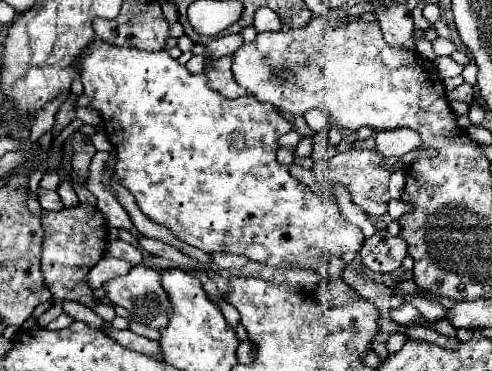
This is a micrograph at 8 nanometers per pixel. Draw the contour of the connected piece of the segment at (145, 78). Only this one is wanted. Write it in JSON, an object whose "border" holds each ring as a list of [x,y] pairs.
{"border":[[[94,39],[86,47],[82,57],[78,57],[76,67],[80,71],[84,95],[90,97],[90,107],[100,111],[106,135],[108,135],[110,143],[114,145],[114,149],[118,151],[118,179],[120,179],[120,183],[134,195],[140,211],[146,217],[150,217],[154,223],[168,227],[172,231],[172,235],[178,237],[180,241],[184,241],[192,247],[198,247],[206,253],[214,253],[214,251],[238,253],[238,255],[250,257],[252,261],[260,261],[260,263],[266,263],[272,267],[294,265],[294,267],[314,267],[314,269],[326,267],[326,263],[322,263],[324,253],[340,257],[344,251],[358,251],[362,247],[362,241],[364,241],[362,231],[342,217],[342,213],[338,209],[338,201],[334,197],[326,199],[320,193],[314,193],[310,187],[306,187],[300,181],[296,181],[294,177],[290,177],[286,165],[276,163],[276,149],[278,149],[276,141],[280,135],[288,133],[292,129],[292,125],[280,115],[278,109],[274,109],[274,105],[260,103],[260,101],[256,101],[254,95],[226,99],[222,93],[218,93],[216,89],[212,89],[208,85],[208,79],[204,73],[192,75],[184,65],[180,65],[176,59],[172,59],[168,55],[168,51],[150,53],[150,51],[138,51],[138,49],[130,49],[130,47],[114,47],[102,39]]]}

